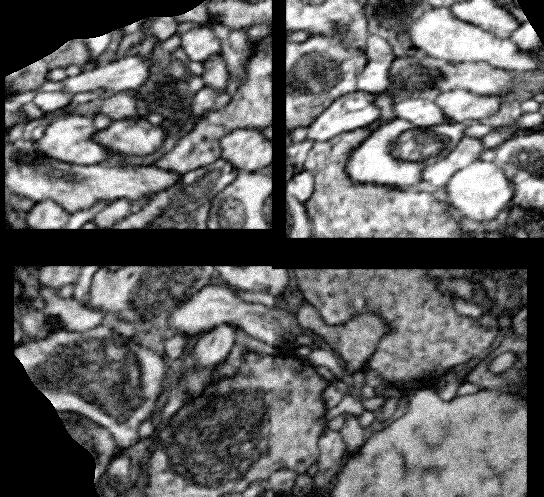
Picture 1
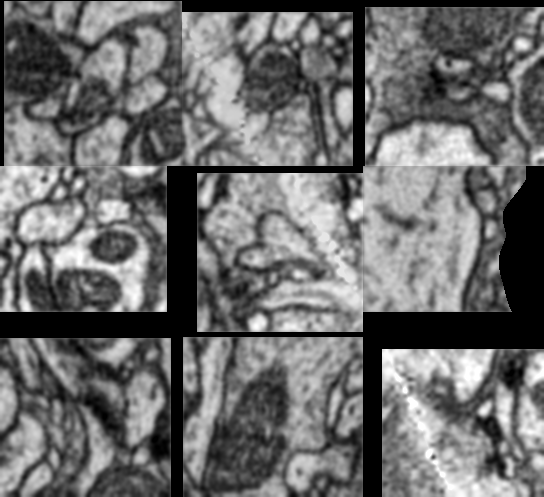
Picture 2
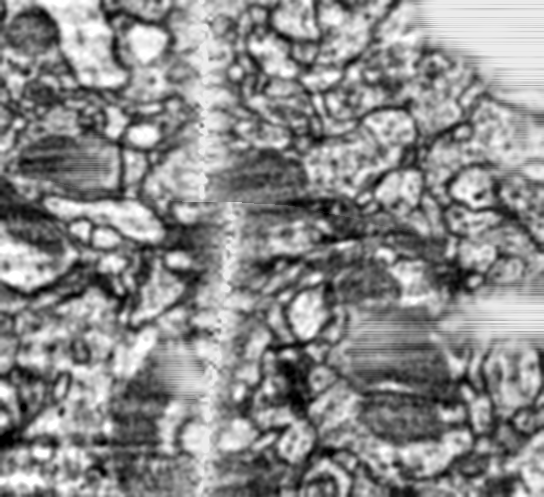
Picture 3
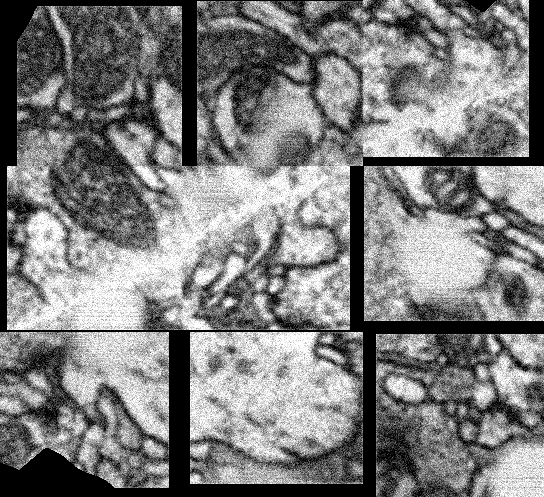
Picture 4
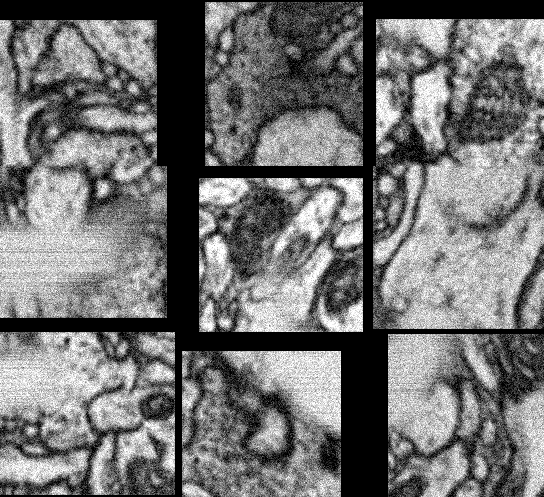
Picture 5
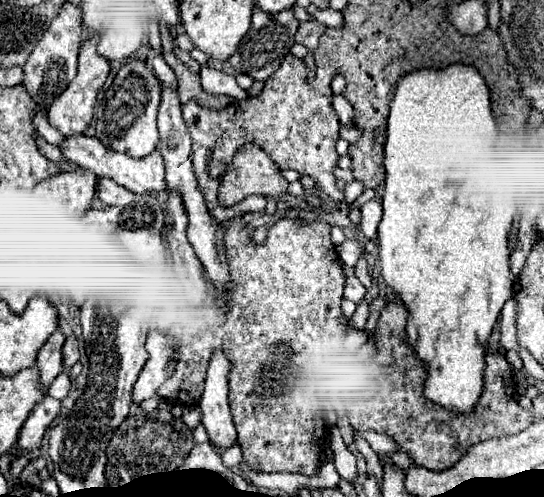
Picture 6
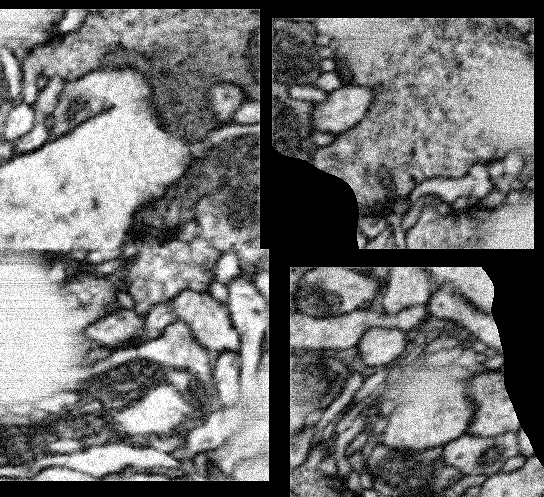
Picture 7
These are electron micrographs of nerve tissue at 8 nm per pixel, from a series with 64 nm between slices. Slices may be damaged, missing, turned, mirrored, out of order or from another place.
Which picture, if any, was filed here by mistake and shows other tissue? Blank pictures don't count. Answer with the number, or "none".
3

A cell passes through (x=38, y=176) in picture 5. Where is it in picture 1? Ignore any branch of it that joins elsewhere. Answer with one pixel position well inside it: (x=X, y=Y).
(x=481, y=189)

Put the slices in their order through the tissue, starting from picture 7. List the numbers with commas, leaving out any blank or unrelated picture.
7, 6, 5, 2, 4, 1

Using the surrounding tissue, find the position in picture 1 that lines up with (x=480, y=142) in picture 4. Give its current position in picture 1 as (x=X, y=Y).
(x=399, y=91)

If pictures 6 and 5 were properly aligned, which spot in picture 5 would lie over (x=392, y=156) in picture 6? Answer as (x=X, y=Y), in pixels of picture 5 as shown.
(x=428, y=196)

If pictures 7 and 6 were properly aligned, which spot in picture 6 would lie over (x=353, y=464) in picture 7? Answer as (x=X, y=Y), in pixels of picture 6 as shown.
(x=224, y=88)

